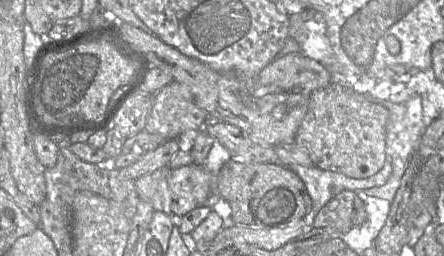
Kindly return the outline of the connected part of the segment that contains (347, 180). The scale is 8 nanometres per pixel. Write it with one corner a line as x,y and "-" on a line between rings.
388,160
385,161
378,173
366,179
351,178
341,173
322,170
316,166
305,167
294,164
286,167
289,167
303,181
312,200
310,214
315,215
340,192
344,190
366,190
382,186
388,181
392,173
392,166

